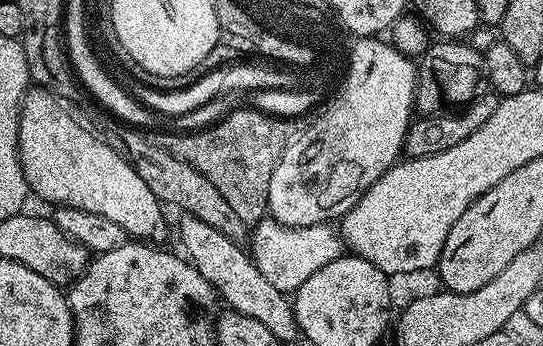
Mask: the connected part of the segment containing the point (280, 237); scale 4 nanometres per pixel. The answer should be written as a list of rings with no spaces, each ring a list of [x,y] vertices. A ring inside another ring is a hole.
[[[266,217],[252,228],[251,231],[251,256],[254,265],[256,265],[263,277],[275,285],[277,289],[284,293],[295,293],[311,277],[311,273],[319,273],[323,265],[331,261],[340,259],[343,254],[343,240],[336,230],[332,231],[329,223],[316,223],[306,227],[288,227],[282,223],[276,223],[271,217]]]

